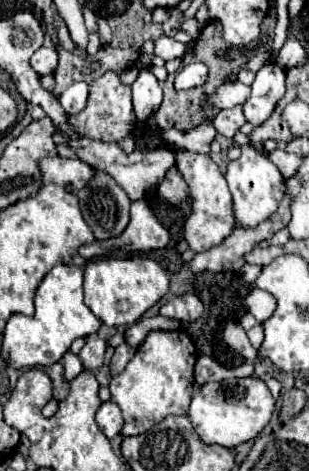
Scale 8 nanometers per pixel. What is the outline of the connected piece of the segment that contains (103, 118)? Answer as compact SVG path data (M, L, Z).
M105 73L95 79L89 85L89 99L85 109L75 115L69 115L69 125L75 127L75 131L81 131L81 135L113 143L119 143L123 137L127 137L135 129L135 123L137 117L131 105L131 87L123 85L117 73Z

